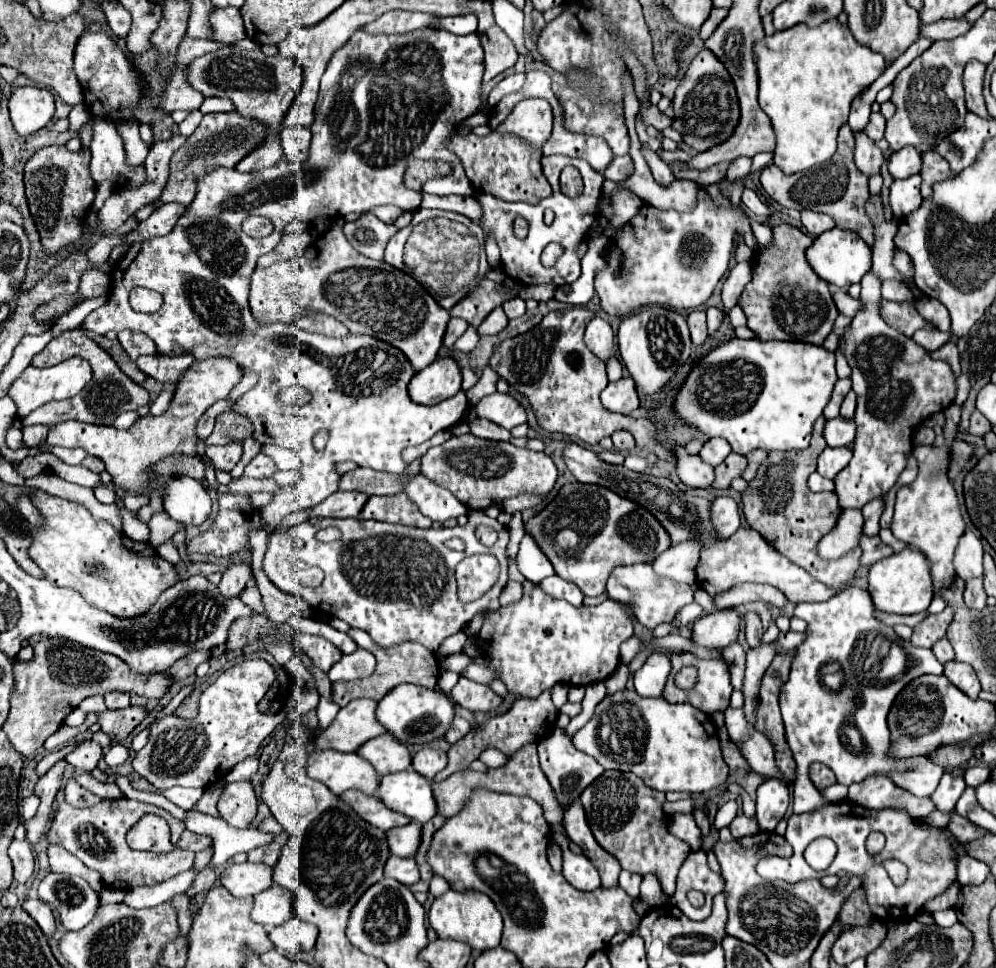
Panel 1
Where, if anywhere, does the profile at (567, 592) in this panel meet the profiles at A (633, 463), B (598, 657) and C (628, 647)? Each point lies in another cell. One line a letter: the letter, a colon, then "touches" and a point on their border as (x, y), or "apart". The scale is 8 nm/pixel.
A: apart
B: touches (557, 598)
C: apart

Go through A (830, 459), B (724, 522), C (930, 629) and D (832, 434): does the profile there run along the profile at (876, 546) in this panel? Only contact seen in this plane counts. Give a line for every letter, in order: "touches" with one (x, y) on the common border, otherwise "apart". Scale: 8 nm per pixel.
A: apart
B: apart
C: apart
D: apart

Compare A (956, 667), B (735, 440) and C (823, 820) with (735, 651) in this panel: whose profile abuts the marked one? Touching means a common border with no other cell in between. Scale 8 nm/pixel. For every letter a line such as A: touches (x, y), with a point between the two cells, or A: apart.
A: apart
B: apart
C: apart

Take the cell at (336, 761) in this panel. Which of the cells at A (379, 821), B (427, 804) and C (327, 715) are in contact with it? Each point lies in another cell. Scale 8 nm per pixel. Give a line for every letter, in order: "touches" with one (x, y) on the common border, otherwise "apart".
A: touches (358, 790)
B: touches (377, 785)
C: apart

